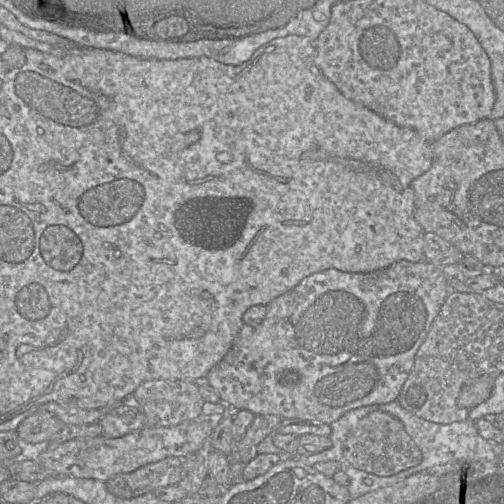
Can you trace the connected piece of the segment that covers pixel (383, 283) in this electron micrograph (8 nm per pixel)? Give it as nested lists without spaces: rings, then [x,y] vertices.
[[[400,261],[370,273],[337,269],[313,273],[266,305],[265,318],[259,325],[243,324],[230,350],[205,381],[218,392],[221,402],[234,410],[330,425],[348,411],[397,399],[415,355],[449,294],[448,278],[442,269],[424,261]]]

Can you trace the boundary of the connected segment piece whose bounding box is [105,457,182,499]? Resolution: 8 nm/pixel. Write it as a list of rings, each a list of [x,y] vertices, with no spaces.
[[[168,457],[133,472],[113,476],[105,483],[111,494],[130,499],[153,492],[157,488],[178,485],[181,469],[181,458]]]

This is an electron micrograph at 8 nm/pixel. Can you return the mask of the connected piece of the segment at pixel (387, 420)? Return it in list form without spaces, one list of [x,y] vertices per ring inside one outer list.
[[[375,411],[360,419],[349,432],[343,447],[343,458],[359,470],[377,476],[391,476],[420,464],[422,453],[397,418]]]

